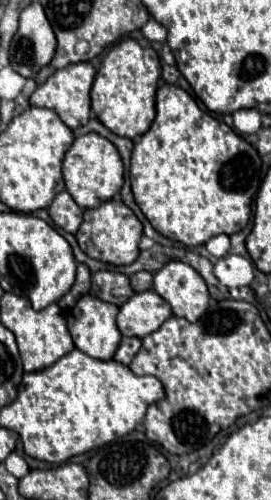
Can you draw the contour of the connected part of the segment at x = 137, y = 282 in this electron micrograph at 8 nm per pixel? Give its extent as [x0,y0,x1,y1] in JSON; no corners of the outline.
[129,271,153,293]

